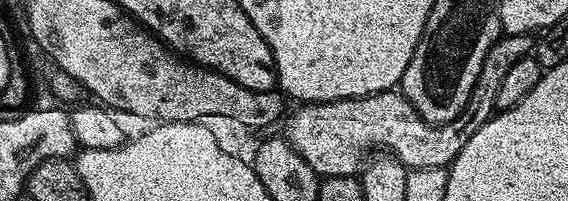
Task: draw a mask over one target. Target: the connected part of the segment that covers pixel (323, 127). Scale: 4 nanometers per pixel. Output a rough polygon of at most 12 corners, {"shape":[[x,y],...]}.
{"shape":[[503,35],[466,107],[430,124],[401,91],[302,104],[284,139],[319,178],[375,150],[446,168],[495,115],[530,36]]}

